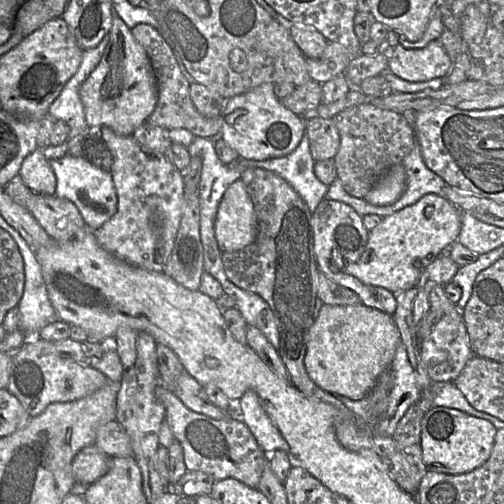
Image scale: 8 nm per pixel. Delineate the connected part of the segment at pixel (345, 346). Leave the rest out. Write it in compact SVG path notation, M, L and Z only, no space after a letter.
M323 304L309 331L305 370L324 391L351 400L362 400L371 392L380 374L391 366L400 343L392 315L363 304Z

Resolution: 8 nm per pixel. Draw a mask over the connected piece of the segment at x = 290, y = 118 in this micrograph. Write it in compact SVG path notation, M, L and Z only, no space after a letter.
M263 83L246 93L227 99L220 115L222 118L220 138L234 149L240 158L266 160L286 156L298 146L306 133L304 119L284 106L275 95L272 83Z

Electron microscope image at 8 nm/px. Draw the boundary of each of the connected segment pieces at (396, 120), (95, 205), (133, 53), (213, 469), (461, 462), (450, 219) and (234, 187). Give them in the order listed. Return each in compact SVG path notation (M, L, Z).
M362 103L349 107L333 117L339 131L340 146L334 157L337 177L351 196L363 198L380 177L392 166L402 163L414 145L415 131L401 112L381 108L375 103Z
M70 154L49 161L56 176L56 196L71 201L79 210L87 228L95 231L109 220L117 207L117 194L109 171L92 165L83 157Z
M113 15L109 42L101 59L82 83L79 93L88 128L109 127L124 136L132 135L155 108L158 88L150 59L134 39L131 29L117 15Z
M160 383L155 388L155 396L164 407L164 419L173 437L181 444L187 470L202 471L216 480L234 478L251 488L257 488L264 466L268 464L267 454L244 422L230 417L214 419L192 411Z
M433 406L421 421L422 458L428 469L462 474L483 465L490 457L497 428L488 420L457 409Z
M428 194L417 203L407 206L390 216L382 218L380 224L369 231L365 250L359 260L350 263L346 273L356 277L363 284L382 287L397 294L416 287L424 270L434 262L446 248L458 241L461 228L460 211L443 195Z
M241 179L228 186L219 203L214 234L221 252L241 250L256 239L256 213Z

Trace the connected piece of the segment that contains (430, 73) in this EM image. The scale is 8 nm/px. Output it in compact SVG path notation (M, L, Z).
M432 40L422 48L407 48L402 44L388 51L389 71L409 81L427 81L436 77L446 77L453 60L440 40Z

